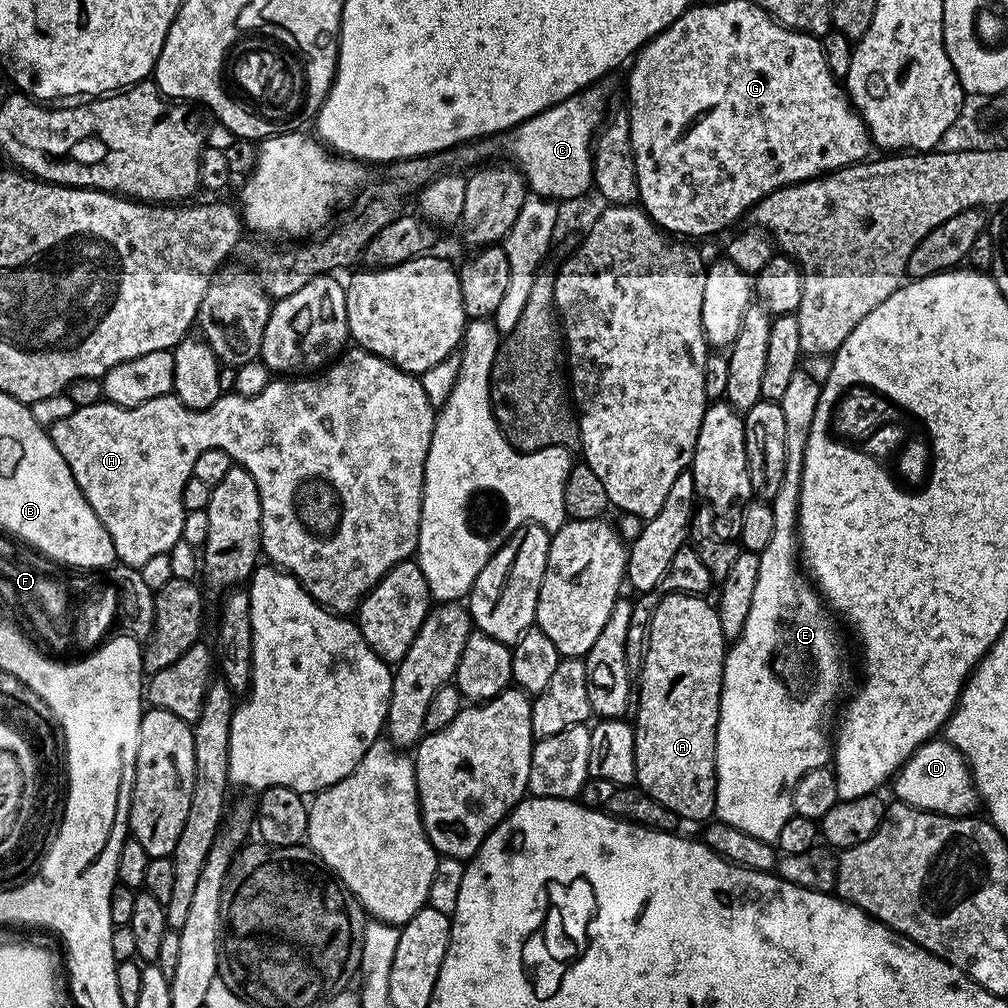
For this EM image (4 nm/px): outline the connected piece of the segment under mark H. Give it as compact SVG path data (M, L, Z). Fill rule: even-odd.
M349 347L343 355L333 359L319 374L308 374L303 378L273 378L266 386L266 390L262 390L262 394L253 396L222 394L214 402L214 406L209 408L187 408L175 394L150 398L150 402L142 402L133 408L123 408L107 402L99 403L81 403L70 414L66 414L66 418L50 425L50 435L54 446L58 446L58 454L66 458L66 466L70 466L70 474L74 474L74 482L78 482L86 502L90 502L90 510L94 510L94 514L98 514L98 522L106 526L106 534L110 534L110 542L114 542L119 563L140 569L142 562L154 558L154 554L169 553L181 540L185 513L182 506L182 490L192 476L198 454L202 454L202 450L207 448L228 449L233 461L254 478L262 502L260 547L263 555L269 556L272 559L269 561L275 567L289 572L308 591L310 598L314 598L321 606L329 608L336 615L348 616L355 613L364 600L364 595L390 569L398 566L398 562L413 559L416 555L424 497L424 467L430 450L430 438L436 425L436 412L434 405L426 398L426 390L422 390L419 375L404 372L389 360L378 358L364 348Z

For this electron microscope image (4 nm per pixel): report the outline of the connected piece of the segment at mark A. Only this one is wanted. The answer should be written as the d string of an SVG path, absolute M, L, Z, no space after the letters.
M665 592L652 609L648 639L639 665L638 699L634 704L634 754L636 784L643 792L662 802L664 808L674 810L677 818L707 821L707 816L711 817L716 811L716 727L720 717L726 641L715 607L702 597L690 592Z

